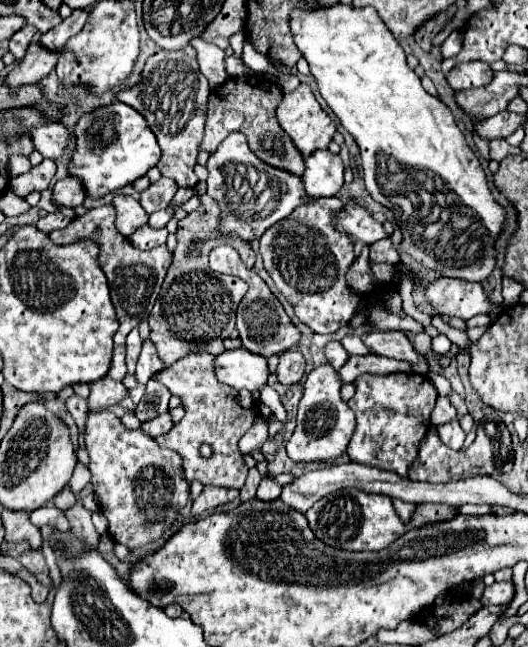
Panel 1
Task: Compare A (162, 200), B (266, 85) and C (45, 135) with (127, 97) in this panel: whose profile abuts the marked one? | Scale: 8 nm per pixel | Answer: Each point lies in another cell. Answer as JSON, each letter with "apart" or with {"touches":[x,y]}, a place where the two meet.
{"A":{"touches":[172,179]},"B":{"touches":[205,119]},"C":"apart"}

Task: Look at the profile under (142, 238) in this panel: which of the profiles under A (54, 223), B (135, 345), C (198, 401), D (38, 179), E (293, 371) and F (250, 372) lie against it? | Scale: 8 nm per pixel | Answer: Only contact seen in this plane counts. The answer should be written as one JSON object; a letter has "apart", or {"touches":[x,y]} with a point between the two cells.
{"A":"apart","B":"apart","C":"apart","D":"apart","E":"apart","F":"apart"}

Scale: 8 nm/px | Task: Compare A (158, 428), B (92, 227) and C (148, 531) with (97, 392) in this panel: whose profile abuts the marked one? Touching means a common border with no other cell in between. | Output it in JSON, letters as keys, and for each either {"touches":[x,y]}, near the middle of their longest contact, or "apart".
{"A":"apart","B":{"touches":[113,378]},"C":{"touches":[97,410]}}

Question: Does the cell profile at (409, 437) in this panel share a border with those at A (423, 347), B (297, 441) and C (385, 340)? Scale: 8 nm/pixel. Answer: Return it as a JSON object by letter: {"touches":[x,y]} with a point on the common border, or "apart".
{"A":"apart","B":{"touches":[354,426]},"C":{"touches":[419,374]}}

